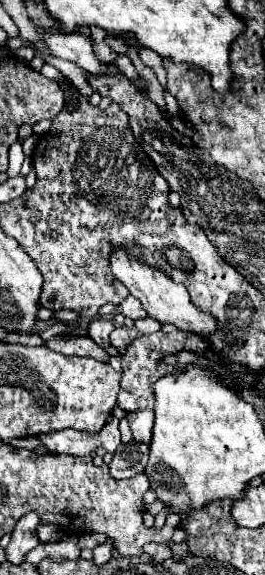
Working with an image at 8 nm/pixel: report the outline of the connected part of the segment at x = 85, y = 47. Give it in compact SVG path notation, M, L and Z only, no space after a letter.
M44 31L42 37L48 43L52 55L76 63L80 69L88 71L90 75L106 75L108 73L108 65L102 63L94 55L88 35L84 35L84 33L74 33L74 35L62 33L60 35L58 31Z

